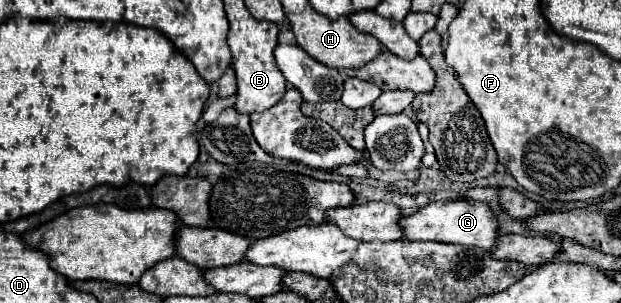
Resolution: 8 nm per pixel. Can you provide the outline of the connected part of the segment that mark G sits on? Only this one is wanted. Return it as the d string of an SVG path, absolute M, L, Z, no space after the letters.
M436 201L418 209L414 215L402 217L398 225L404 231L404 239L408 241L442 241L464 247L482 247L488 251L496 245L498 231L494 213L486 203L480 201Z

